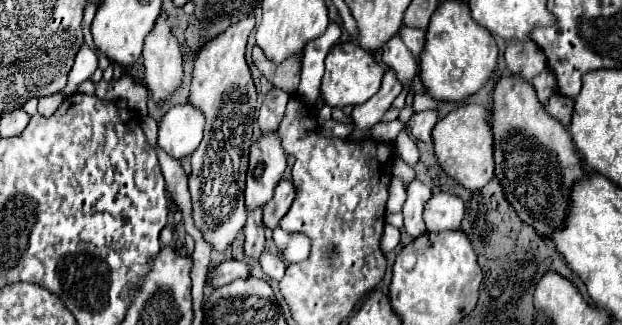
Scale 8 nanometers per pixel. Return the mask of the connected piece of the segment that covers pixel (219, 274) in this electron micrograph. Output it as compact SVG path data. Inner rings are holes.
M224 260L212 268L212 272L206 276L206 284L212 288L226 286L238 278L248 278L248 264L238 262L238 260Z

